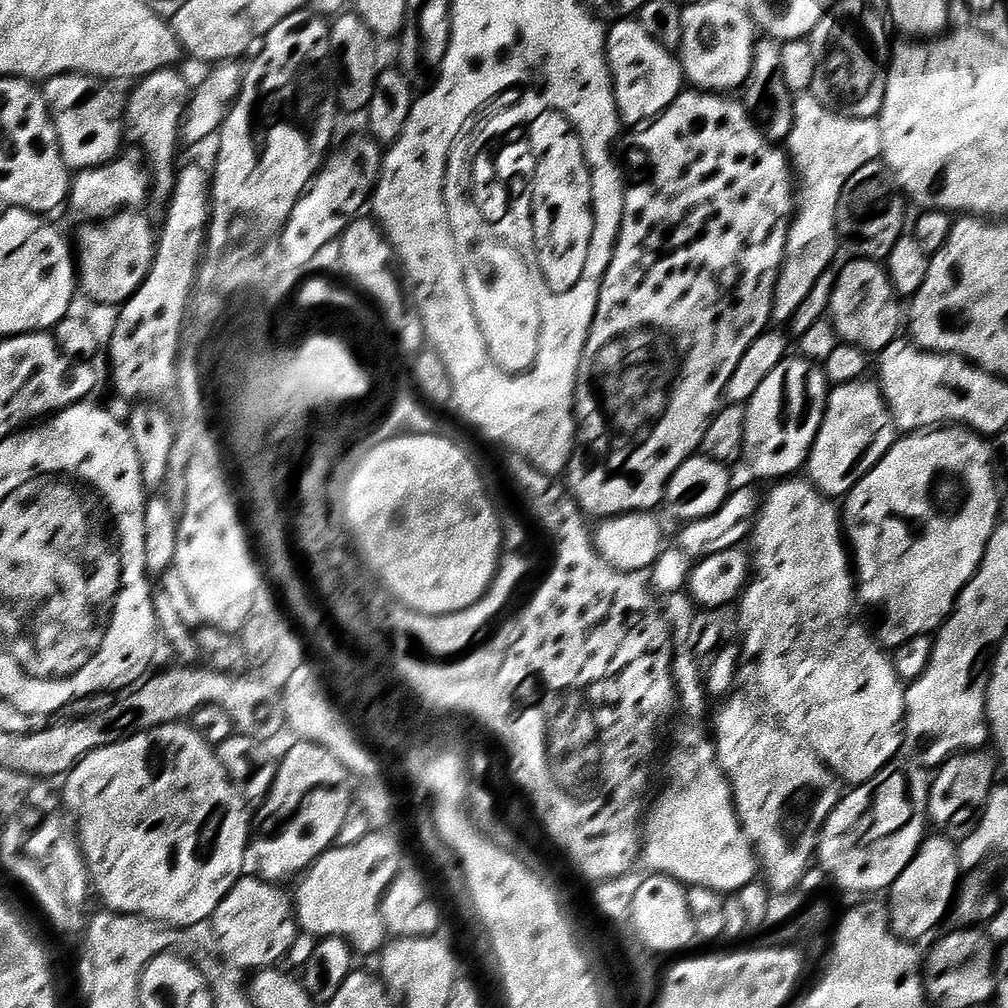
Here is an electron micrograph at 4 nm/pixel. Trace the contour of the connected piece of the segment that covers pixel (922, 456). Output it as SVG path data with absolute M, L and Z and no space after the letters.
M941 426L935 430L901 435L894 442L894 446L890 446L890 450L882 458L882 462L878 462L878 466L874 466L874 470L870 470L870 474L866 474L866 478L862 478L862 482L858 482L858 486L854 486L854 490L849 492L846 497L848 509L846 507L843 509L842 518L846 523L846 540L850 545L850 555L854 561L854 575L863 599L865 601L868 599L876 607L877 614L880 615L878 639L885 649L897 650L912 639L919 636L931 637L939 632L942 625L948 620L948 615L956 609L956 600L962 594L962 590L975 578L976 571L984 561L990 538L994 534L997 524L1002 520L1000 488L996 485L998 468L994 463L993 445L991 448L987 443L991 444L981 433L963 426Z

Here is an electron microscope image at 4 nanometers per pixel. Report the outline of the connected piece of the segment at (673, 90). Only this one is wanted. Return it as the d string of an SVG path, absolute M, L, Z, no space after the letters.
M639 19L615 21L608 28L607 49L612 85L616 91L616 105L625 125L647 125L662 115L685 91L684 68L680 65L677 53L654 39Z

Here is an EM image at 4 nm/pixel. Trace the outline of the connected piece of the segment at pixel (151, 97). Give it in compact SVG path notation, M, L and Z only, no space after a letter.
M173 66L143 77L133 87L137 88L133 90L132 97L127 97L126 100L127 139L144 148L143 159L150 173L150 192L161 202L171 200L172 192L176 188L176 151L182 148L182 125L190 99L190 84L188 88L188 80L180 70L179 67Z

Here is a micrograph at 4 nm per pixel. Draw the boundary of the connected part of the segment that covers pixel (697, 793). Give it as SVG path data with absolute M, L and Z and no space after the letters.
M688 726L684 728L676 736L676 745L672 748L672 757L668 760L668 785L664 788L664 793L656 800L656 805L651 805L650 811L644 820L642 828L642 856L644 862L651 867L651 871L659 875L670 876L689 887L700 887L714 889L715 892L721 894L736 894L748 884L753 883L758 876L759 857L752 847L752 841L744 832L744 828L740 824L740 818L736 813L736 801L732 799L732 786L728 783L728 777L718 771L718 761L716 758L716 741L711 735L708 736L703 732L700 726Z

